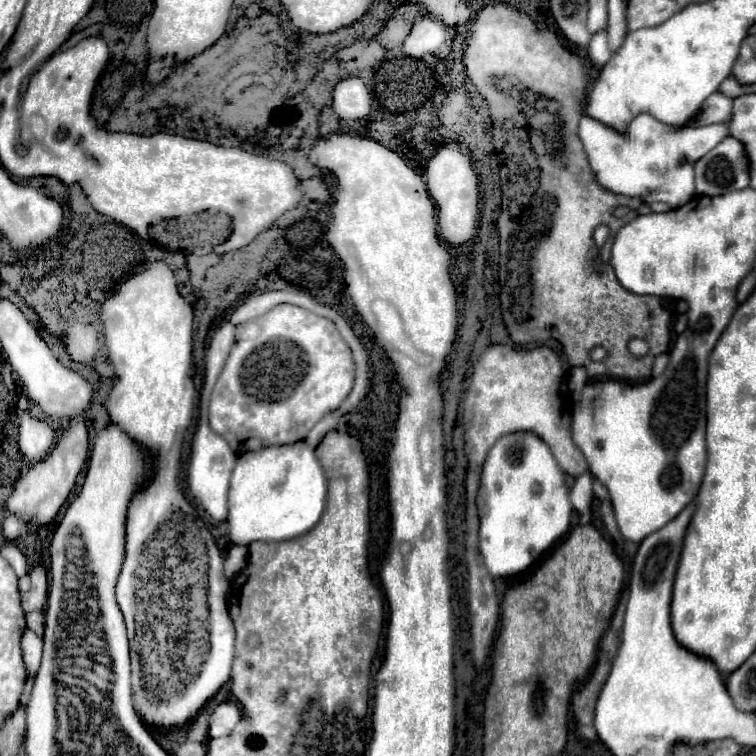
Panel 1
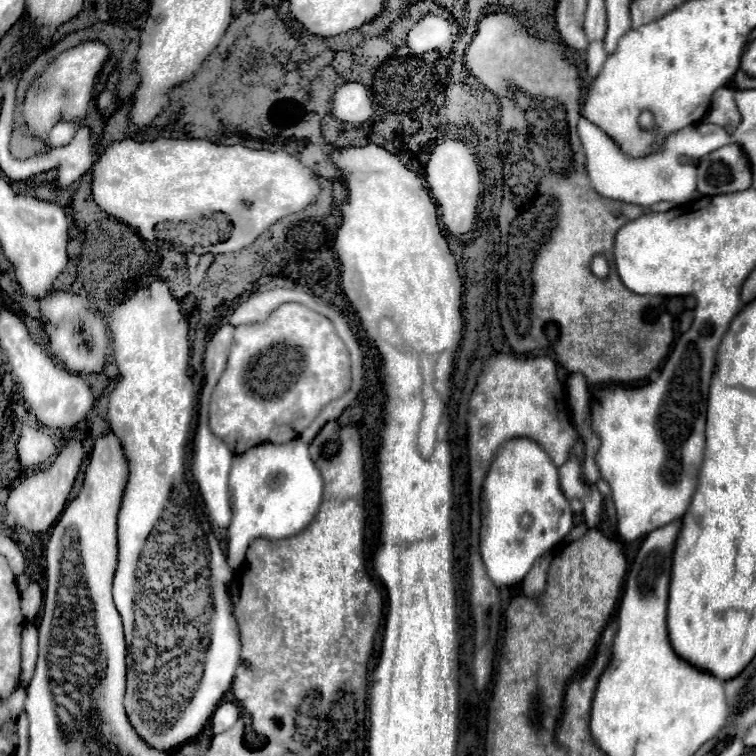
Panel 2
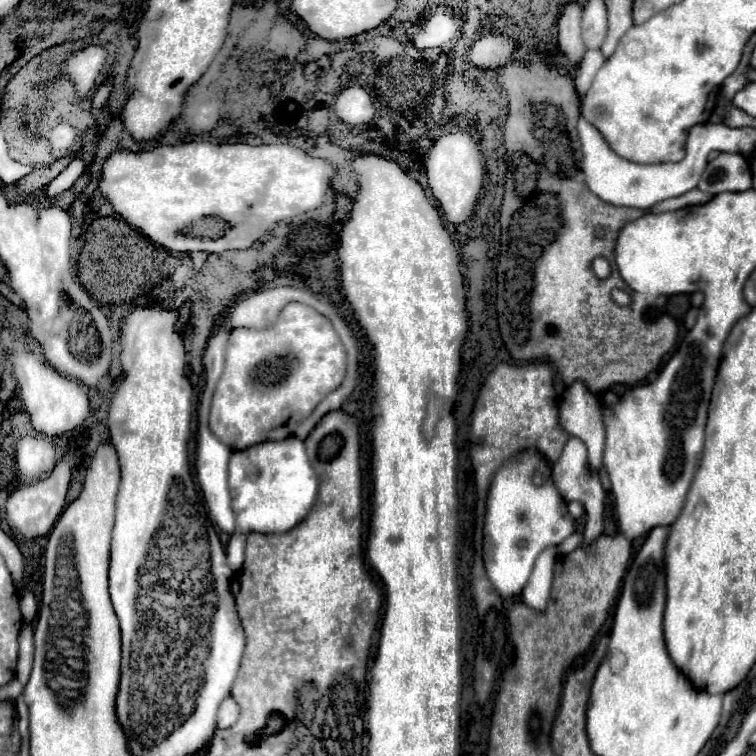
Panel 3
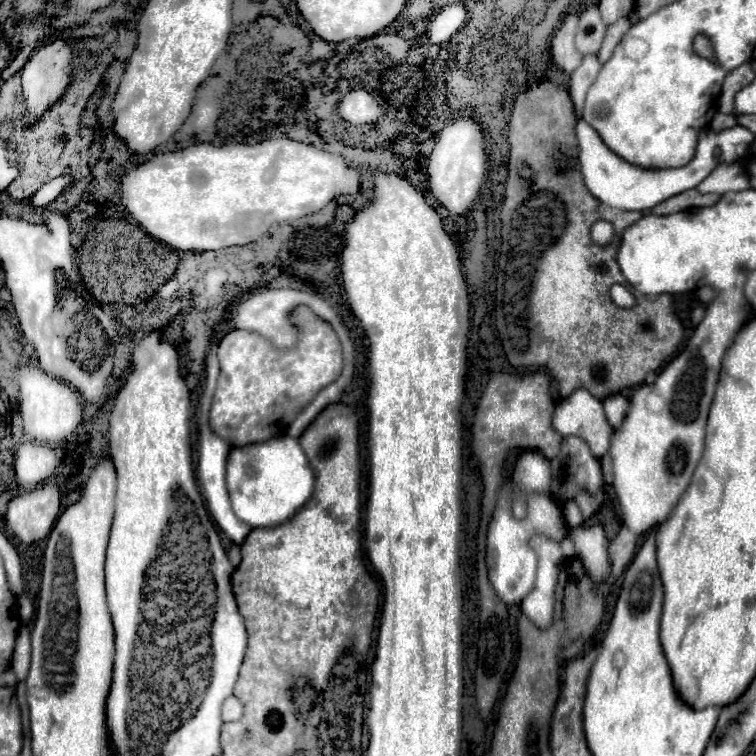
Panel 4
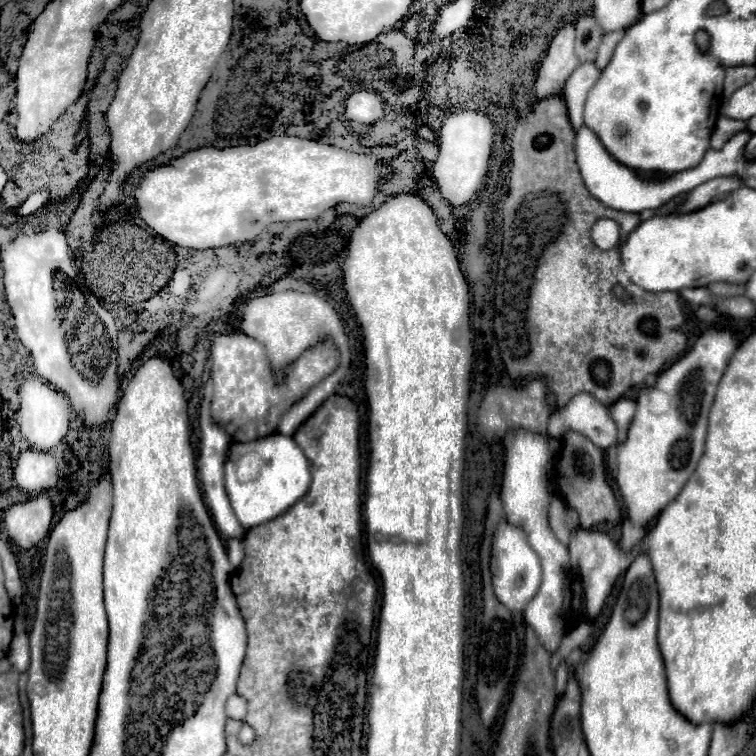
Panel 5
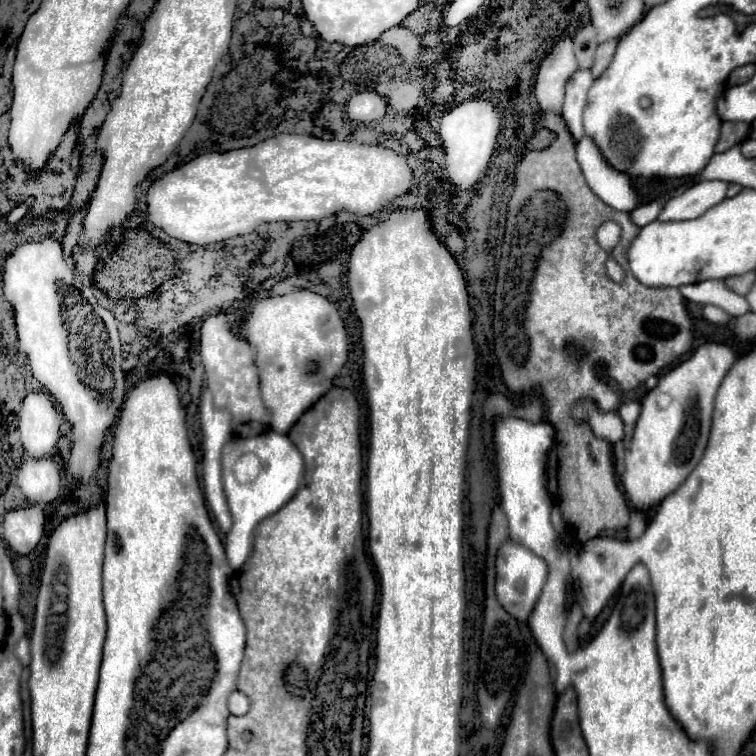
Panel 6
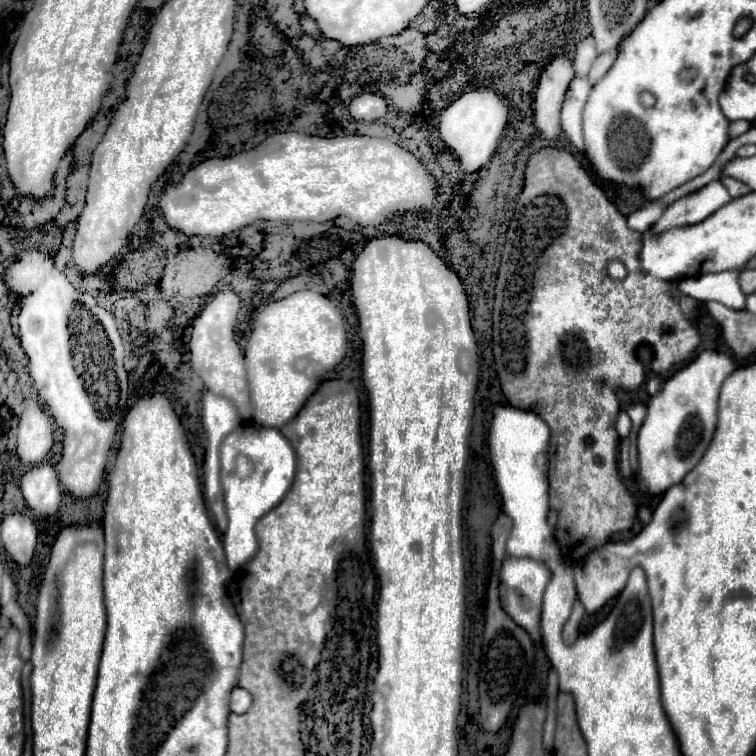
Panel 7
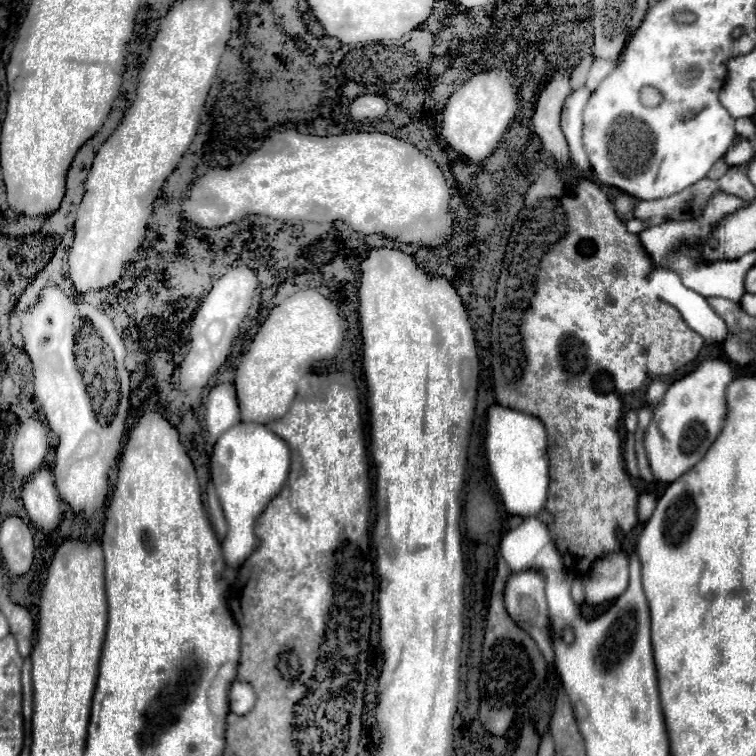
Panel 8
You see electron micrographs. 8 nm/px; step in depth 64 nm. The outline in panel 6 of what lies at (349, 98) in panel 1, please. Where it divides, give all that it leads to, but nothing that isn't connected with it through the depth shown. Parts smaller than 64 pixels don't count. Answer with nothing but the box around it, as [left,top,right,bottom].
[346,92,386,122]

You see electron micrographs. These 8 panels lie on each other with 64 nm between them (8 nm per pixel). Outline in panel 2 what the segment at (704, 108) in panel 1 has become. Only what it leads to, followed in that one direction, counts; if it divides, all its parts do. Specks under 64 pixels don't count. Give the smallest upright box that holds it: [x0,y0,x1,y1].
[704,88,740,132]

